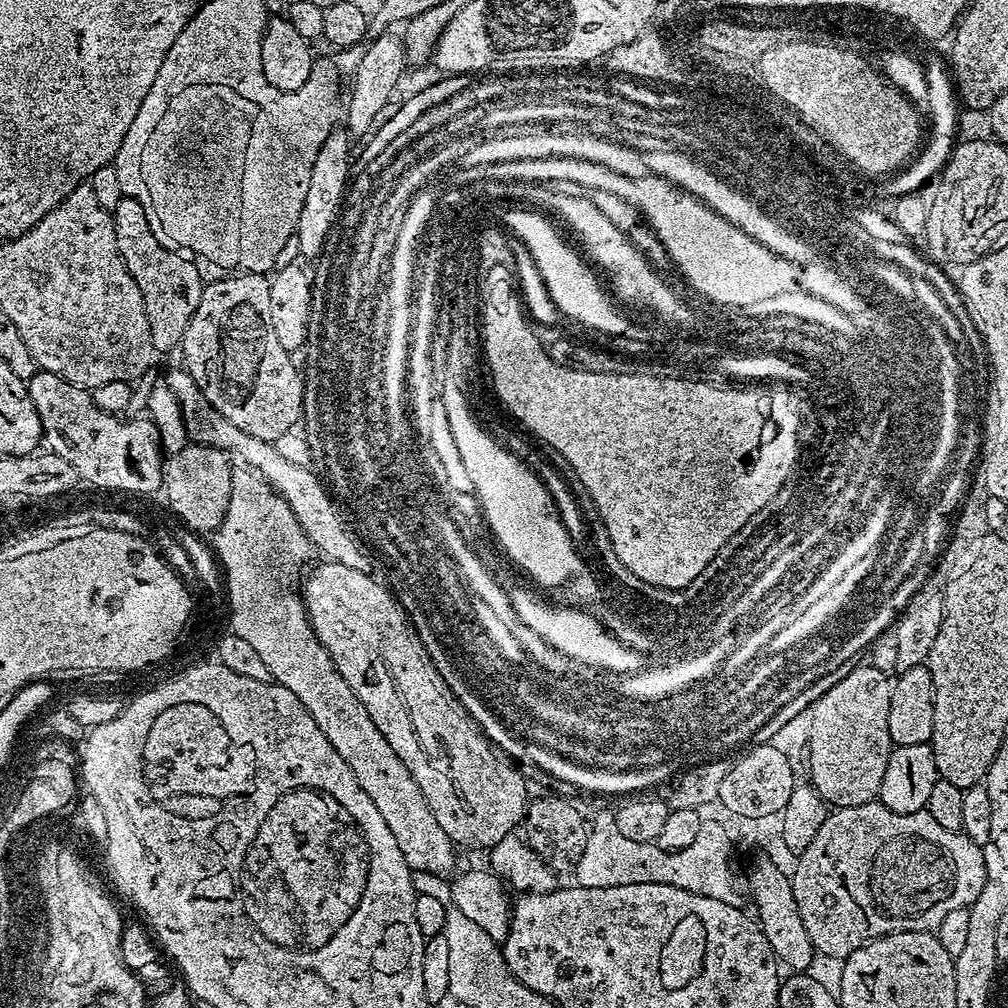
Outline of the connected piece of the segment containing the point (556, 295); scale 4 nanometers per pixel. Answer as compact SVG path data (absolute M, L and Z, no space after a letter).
M526 207L520 212L516 210L500 210L502 220L514 228L521 235L524 245L530 250L531 256L538 266L538 270L544 279L544 285L548 288L548 293L556 308L565 317L577 320L580 324L585 324L588 328L593 328L596 332L609 332L613 338L620 338L627 329L631 319L616 309L617 301L606 291L602 285L596 281L597 273L586 263L585 257L575 252L562 237L556 233L556 228L547 220L547 215L534 208Z

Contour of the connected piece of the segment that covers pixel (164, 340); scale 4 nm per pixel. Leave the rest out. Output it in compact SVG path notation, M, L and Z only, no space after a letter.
M125 196L122 202L118 202L112 221L114 238L118 238L118 254L122 254L122 262L126 262L126 270L130 270L130 278L134 278L146 306L146 322L150 322L153 349L157 353L179 349L183 345L186 328L194 318L194 310L198 310L198 302L202 302L205 282L201 270L189 257L165 251L165 243L154 236L148 209L134 198Z

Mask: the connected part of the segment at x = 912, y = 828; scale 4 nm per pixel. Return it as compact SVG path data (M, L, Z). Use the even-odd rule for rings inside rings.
M879 799L871 800L858 806L846 806L829 811L818 829L818 834L814 835L803 852L799 853L796 869L790 872L794 899L797 902L798 910L801 912L802 922L805 923L806 932L809 934L810 942L815 951L824 955L833 955L843 960L844 957L868 943L869 940L876 939L877 936L886 936L889 932L932 932L950 914L950 910L956 910L965 906L971 906L974 898L982 892L982 886L986 882L986 862L984 861L984 850L981 845L968 836L960 832L946 830L946 826L938 826L934 818L930 818L927 810L922 812L895 812L881 803Z

